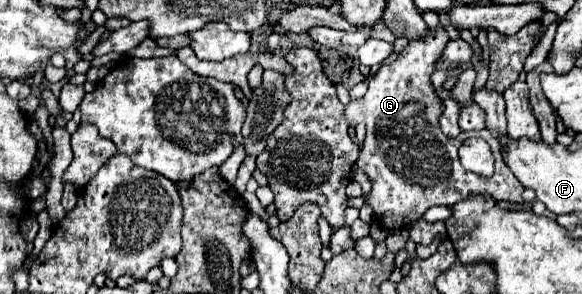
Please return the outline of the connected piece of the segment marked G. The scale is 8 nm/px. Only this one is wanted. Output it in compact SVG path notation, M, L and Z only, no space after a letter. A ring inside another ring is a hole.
M434 28L424 40L410 42L398 54L396 62L384 64L374 76L366 78L366 84L368 84L366 96L362 100L352 100L346 106L346 120L350 128L358 124L366 124L366 138L360 146L360 156L356 162L368 174L372 182L372 190L370 194L364 196L364 202L372 206L374 218L378 220L378 224L386 226L390 232L410 228L432 206L452 206L460 202L462 198L468 198L470 194L488 194L494 200L506 200L514 204L524 202L520 196L524 192L524 186L518 182L518 178L514 178L514 174L510 174L510 170L506 170L506 162L502 162L500 144L494 142L490 132L478 132L478 134L462 132L458 138L446 138L438 126L438 118L442 116L442 98L434 90L432 74L436 72L436 64L438 64L438 58L442 58L442 50L446 48L446 42L448 42L448 34L444 30L434 30ZM472 136L484 138L492 148L492 154L496 158L496 170L490 178L482 178L474 172L468 172L460 164L458 148L464 140Z

